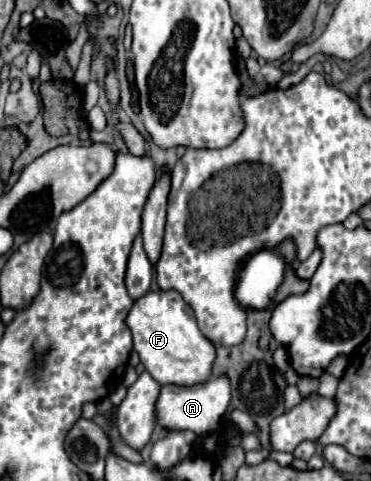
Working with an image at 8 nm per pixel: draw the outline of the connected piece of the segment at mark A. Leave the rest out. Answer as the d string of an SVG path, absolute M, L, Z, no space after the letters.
M211 377L205 383L197 383L191 387L181 385L165 385L161 389L161 395L157 399L157 419L165 429L189 429L197 437L215 433L221 425L221 419L229 407L231 401L231 385L227 383L227 377Z

